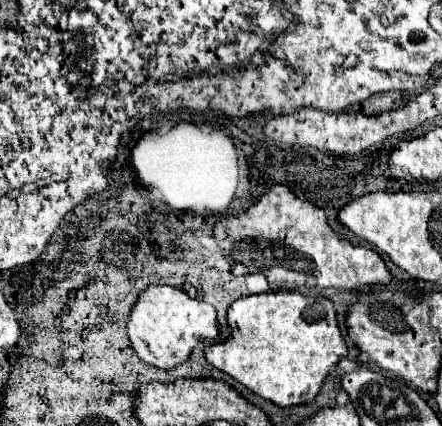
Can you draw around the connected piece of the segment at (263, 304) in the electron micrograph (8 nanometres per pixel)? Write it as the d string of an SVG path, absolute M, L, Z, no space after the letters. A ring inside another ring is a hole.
M285 291L247 295L229 305L227 323L231 335L205 349L207 361L279 407L311 403L331 367L341 357L347 357L349 351L337 323L335 307L321 295L307 297Z

